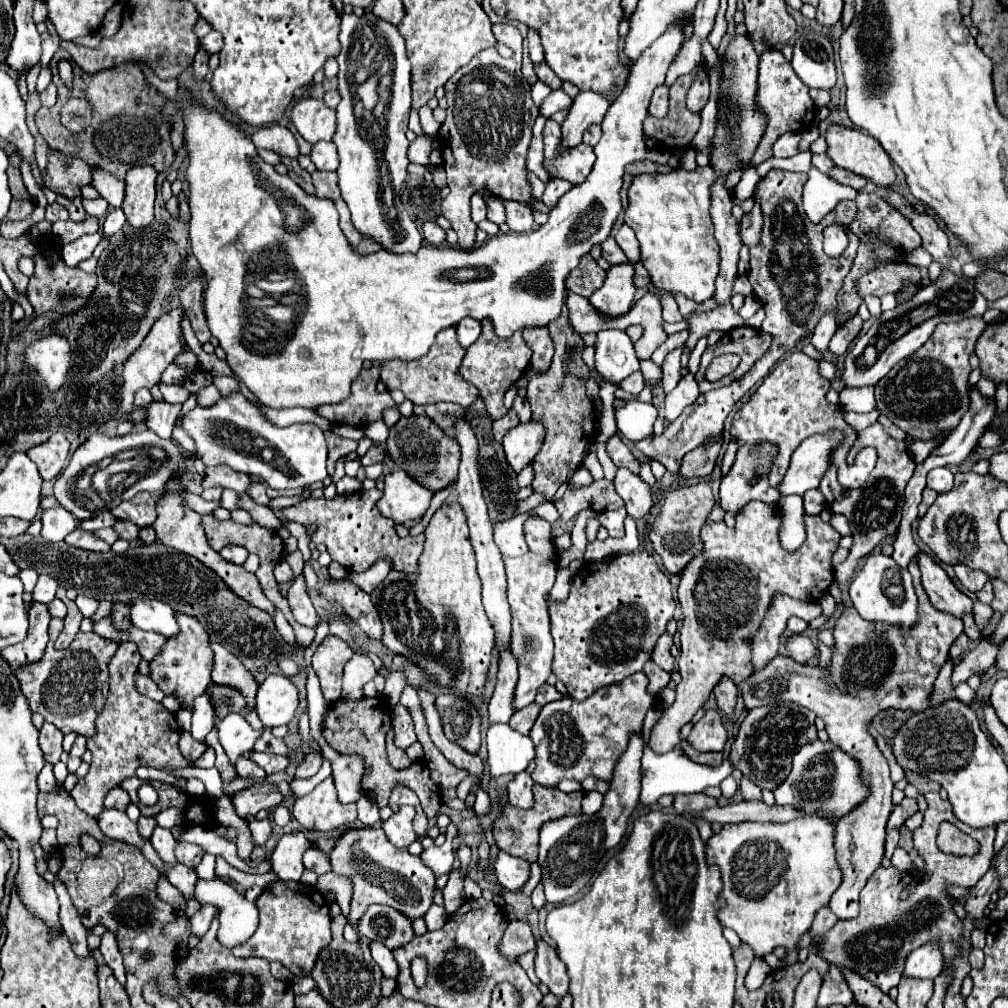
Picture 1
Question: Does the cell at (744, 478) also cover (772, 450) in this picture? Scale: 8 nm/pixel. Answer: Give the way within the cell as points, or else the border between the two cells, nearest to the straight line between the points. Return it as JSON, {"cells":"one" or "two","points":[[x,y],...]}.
{"cells":"one","points":[[755,462]]}

